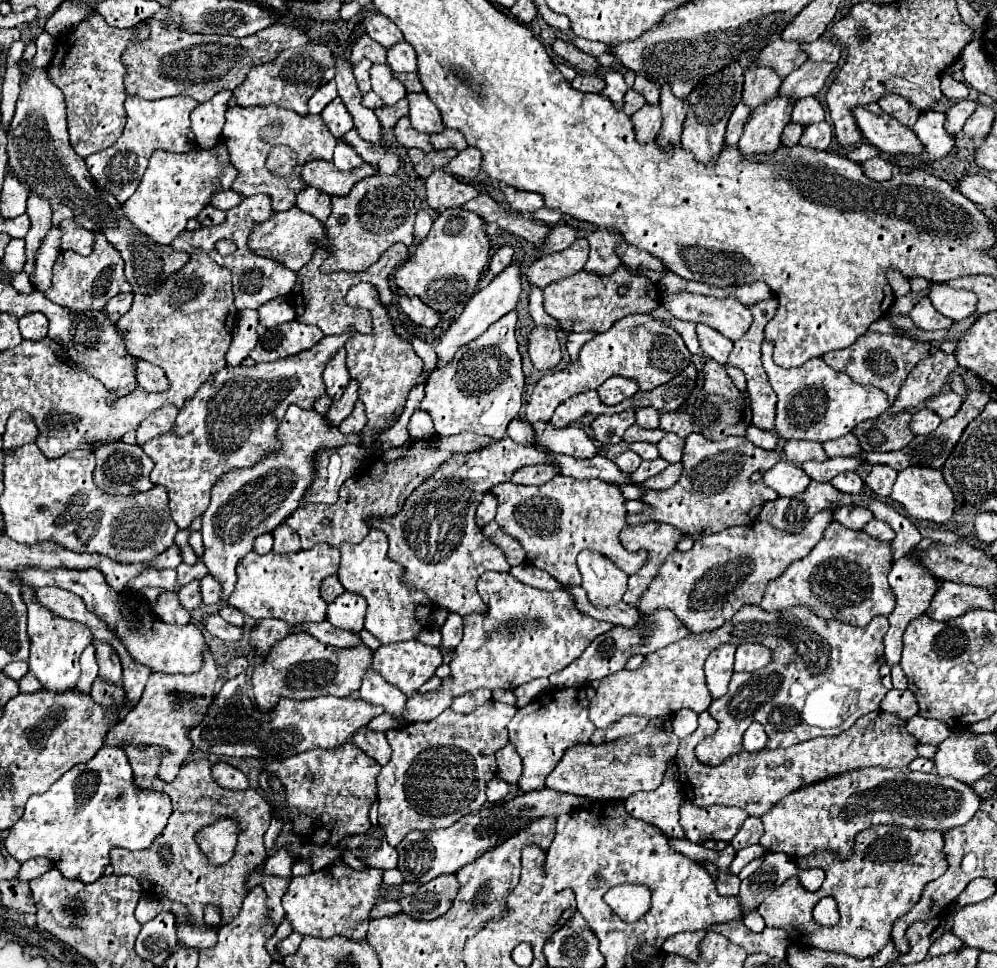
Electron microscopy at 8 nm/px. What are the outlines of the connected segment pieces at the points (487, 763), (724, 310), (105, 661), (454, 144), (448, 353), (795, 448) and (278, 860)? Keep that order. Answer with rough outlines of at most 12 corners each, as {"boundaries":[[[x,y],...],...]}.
{"boundaries":[[[516,706],[386,732],[390,846],[482,808]],[[676,292],[662,306],[678,320],[708,324],[732,342],[752,324],[738,300]],[[96,646],[98,676],[122,684],[122,666],[114,648]],[[444,128],[432,134],[430,142],[436,150],[464,150],[466,138],[458,130]],[[512,262],[468,300],[436,346],[438,366],[478,338],[522,294]],[[790,440],[784,454],[794,464],[828,460],[820,442]],[[284,848],[270,856],[264,872],[292,880],[294,860]]]}

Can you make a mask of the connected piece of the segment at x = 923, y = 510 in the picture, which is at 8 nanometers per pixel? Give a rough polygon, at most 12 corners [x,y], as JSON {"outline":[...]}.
{"outline":[[904,468],[890,498],[908,516],[944,524],[954,510],[942,472]]}

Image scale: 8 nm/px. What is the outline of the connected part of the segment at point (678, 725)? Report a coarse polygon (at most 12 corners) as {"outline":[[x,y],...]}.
{"outline":[[682,710],[672,716],[672,730],[686,738],[698,726],[698,714]]}

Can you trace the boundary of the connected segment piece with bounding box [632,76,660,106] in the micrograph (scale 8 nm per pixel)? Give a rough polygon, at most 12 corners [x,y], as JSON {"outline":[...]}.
{"outline":[[636,76],[632,88],[652,106],[660,100],[660,88],[644,76]]}

